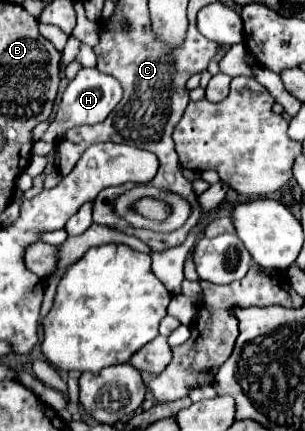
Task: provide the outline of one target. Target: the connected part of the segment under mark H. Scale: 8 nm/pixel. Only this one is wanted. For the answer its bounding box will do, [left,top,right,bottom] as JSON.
[43,68,121,144]

